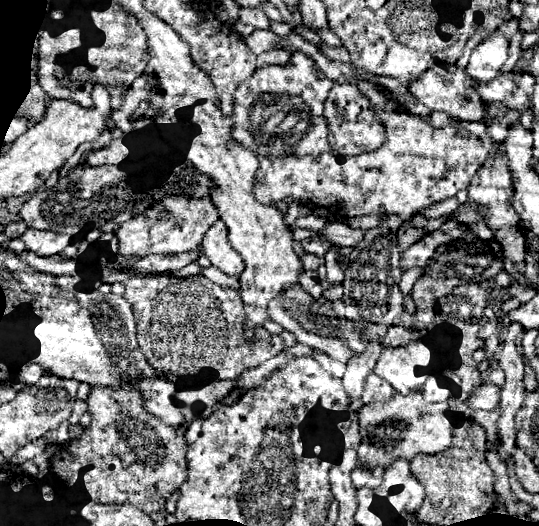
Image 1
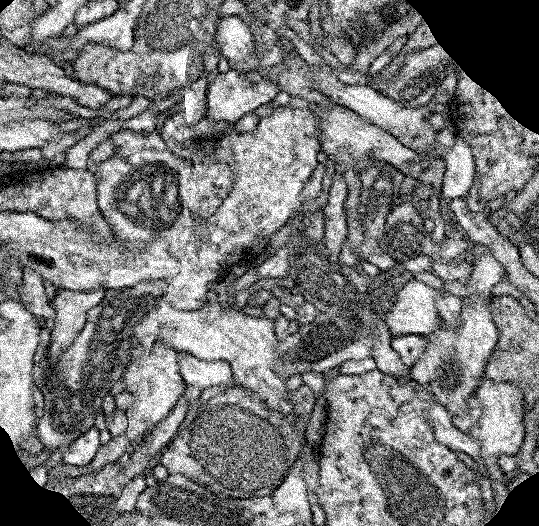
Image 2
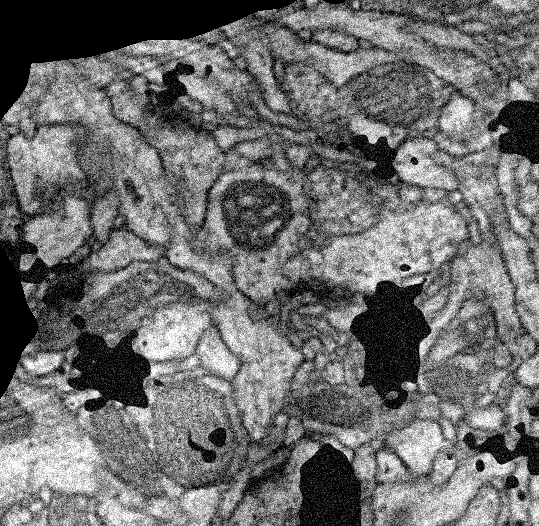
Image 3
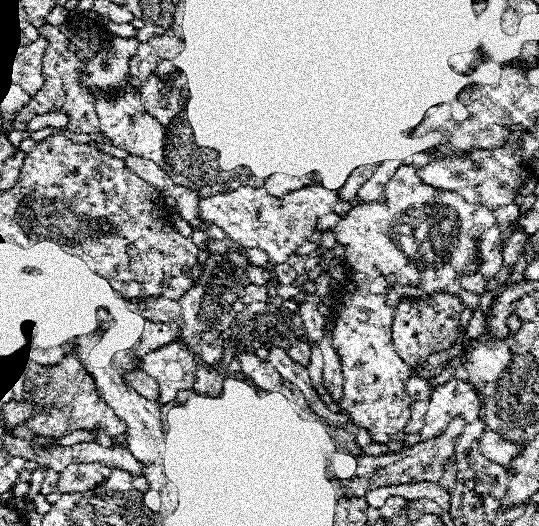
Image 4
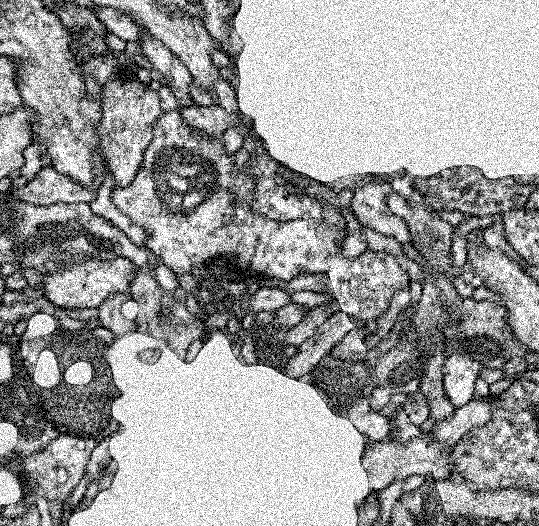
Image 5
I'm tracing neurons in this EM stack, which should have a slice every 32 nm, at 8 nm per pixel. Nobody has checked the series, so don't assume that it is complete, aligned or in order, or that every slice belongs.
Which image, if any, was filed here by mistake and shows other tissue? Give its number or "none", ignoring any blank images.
none

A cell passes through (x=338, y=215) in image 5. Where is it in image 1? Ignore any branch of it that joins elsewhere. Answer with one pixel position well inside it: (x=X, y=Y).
(x=418, y=165)

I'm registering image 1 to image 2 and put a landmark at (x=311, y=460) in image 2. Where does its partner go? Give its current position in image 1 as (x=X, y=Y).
(x=229, y=393)

